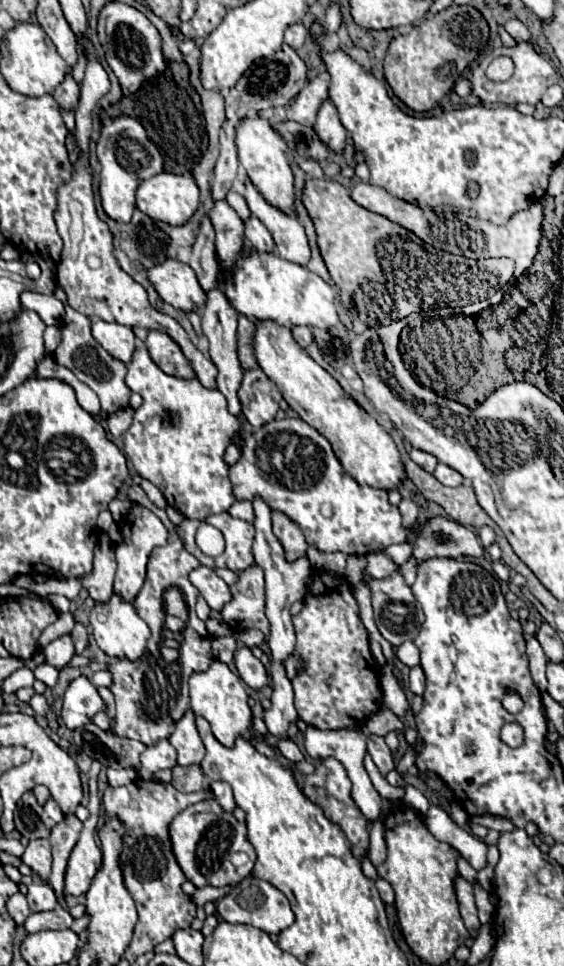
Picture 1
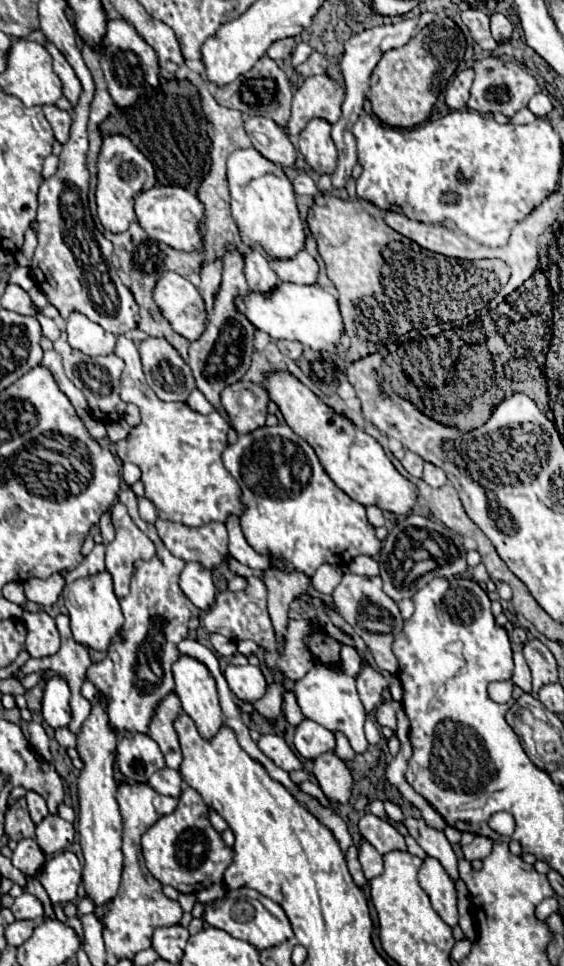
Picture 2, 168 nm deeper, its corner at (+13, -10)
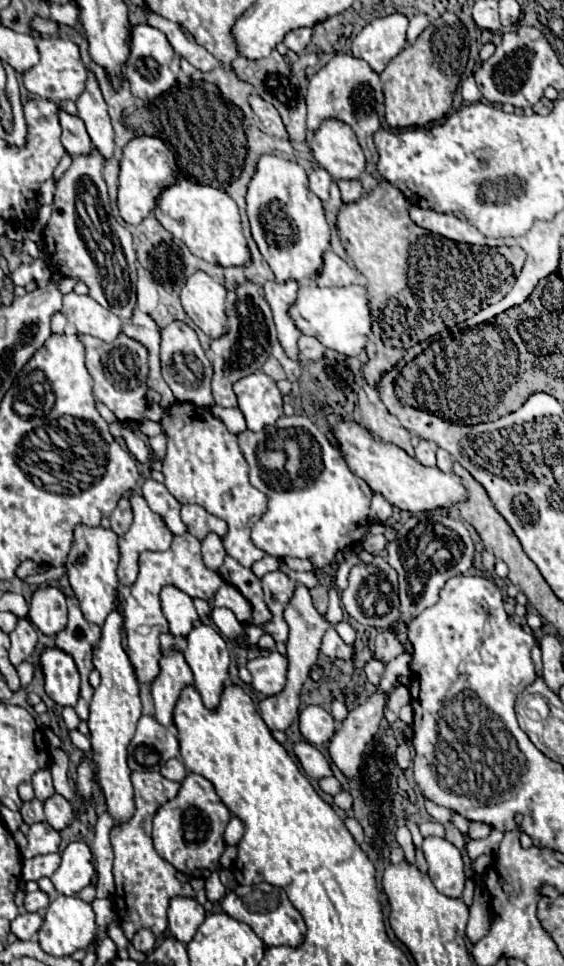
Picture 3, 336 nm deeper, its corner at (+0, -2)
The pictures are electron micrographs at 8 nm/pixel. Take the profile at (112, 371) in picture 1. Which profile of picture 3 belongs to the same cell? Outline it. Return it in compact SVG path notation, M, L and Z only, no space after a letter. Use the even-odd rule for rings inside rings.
M120 334L112 344L106 344L94 336L80 336L86 348L86 368L94 380L94 396L106 404L118 420L140 422L146 412L146 380L148 380L148 352L146 346Z

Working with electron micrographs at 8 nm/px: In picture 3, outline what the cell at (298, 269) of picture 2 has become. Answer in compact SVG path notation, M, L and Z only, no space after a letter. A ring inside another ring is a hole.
M328 250L324 254L324 266L322 266L322 274L316 280L318 286L328 286L328 288L336 288L336 286L350 286L356 278L358 278L358 270L354 266L350 266L346 260L342 260L338 254L334 254L332 250Z

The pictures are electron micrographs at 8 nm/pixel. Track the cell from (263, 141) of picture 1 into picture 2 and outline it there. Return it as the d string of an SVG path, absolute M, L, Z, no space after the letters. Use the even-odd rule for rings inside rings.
M245 148L245 150L237 150L229 156L227 178L229 178L229 190L231 190L231 214L243 234L243 240L251 248L261 246L273 258L293 258L303 248L305 232L303 232L303 224L301 224L301 218L297 212L295 194L291 192L293 186L287 180L287 176L283 172L277 172L277 166L273 162L269 162L267 158L263 158L255 148Z

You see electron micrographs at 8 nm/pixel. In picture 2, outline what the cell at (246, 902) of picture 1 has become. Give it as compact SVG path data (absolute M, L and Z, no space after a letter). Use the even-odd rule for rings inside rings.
M241 888L241 890L227 892L225 898L207 904L207 906L205 906L203 920L205 920L209 926L213 926L213 928L225 930L225 932L231 934L233 938L239 938L239 940L245 940L245 942L253 944L257 950L277 946L277 944L281 944L283 940L287 940L287 938L293 936L291 924L289 924L289 920L287 920L287 916L285 916L283 908L281 908L279 904L275 904L273 900L269 900L269 898L261 896L259 892L249 890L249 888Z

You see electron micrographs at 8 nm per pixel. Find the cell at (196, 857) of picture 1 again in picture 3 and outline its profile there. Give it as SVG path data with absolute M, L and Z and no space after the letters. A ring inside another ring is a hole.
M190 772L182 784L178 794L162 804L154 816L152 840L156 852L168 860L176 870L184 872L190 878L208 878L214 870L218 870L218 860L224 852L224 828L230 822L232 814L218 798L210 780L200 774Z

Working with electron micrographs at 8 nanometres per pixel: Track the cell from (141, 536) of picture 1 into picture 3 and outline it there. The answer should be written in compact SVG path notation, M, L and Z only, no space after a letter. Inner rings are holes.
M130 496L130 504L134 510L134 522L130 530L118 540L120 562L118 562L118 580L122 586L132 586L138 572L138 556L144 550L164 552L170 548L172 532L164 524L164 520L154 514L142 496Z

